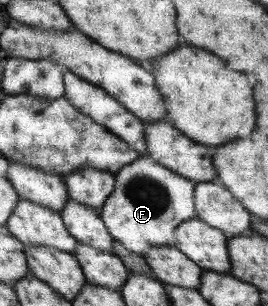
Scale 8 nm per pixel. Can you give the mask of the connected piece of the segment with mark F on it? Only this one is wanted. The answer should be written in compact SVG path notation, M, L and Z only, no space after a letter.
M139 156L114 173L113 191L98 214L113 240L142 257L154 247L173 246L177 225L195 216L194 184L149 156Z

